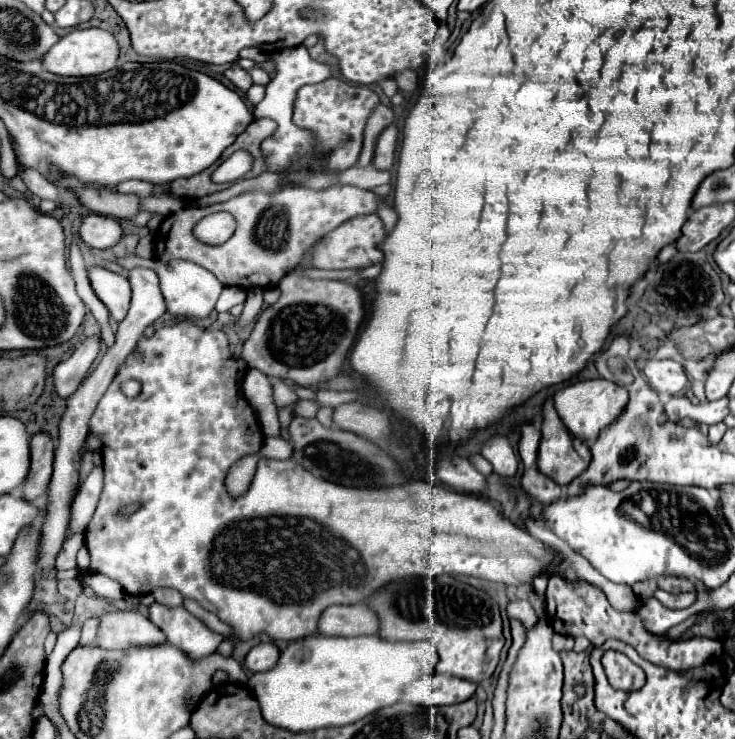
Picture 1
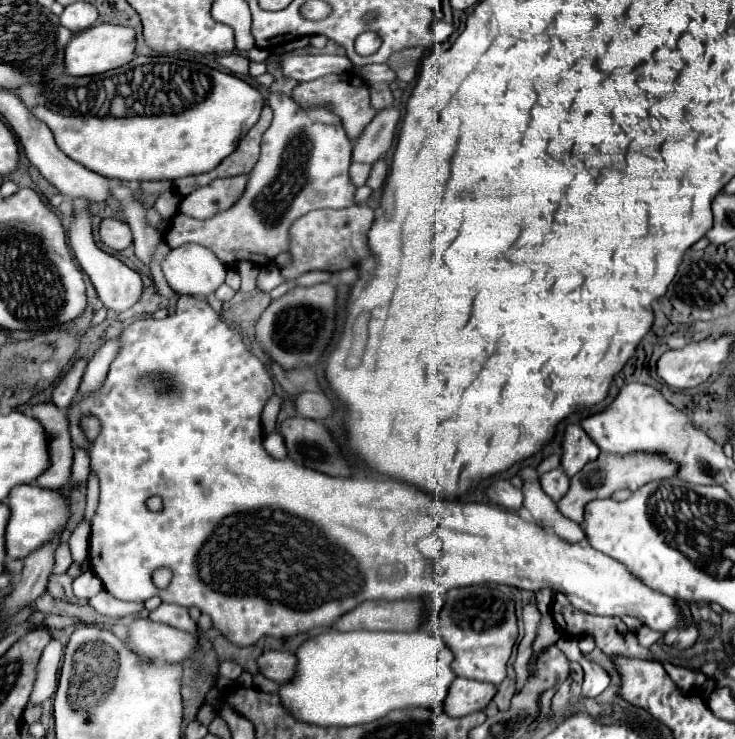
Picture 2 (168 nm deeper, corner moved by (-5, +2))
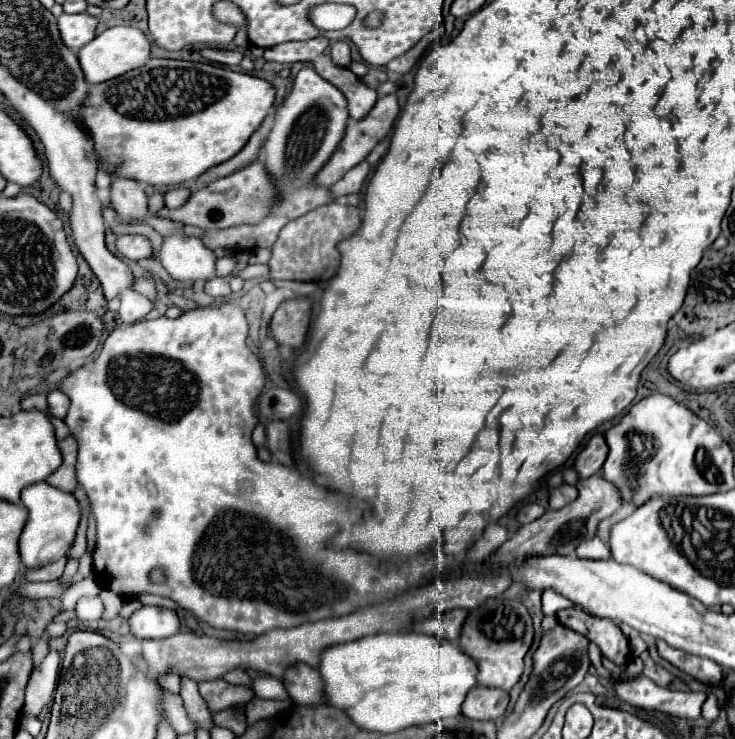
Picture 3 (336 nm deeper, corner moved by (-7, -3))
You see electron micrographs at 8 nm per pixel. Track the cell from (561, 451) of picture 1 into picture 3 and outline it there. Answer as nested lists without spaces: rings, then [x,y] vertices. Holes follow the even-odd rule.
[[[596,433],[588,445],[580,451],[580,455],[576,457],[576,471],[580,475],[580,479],[586,479],[586,477],[592,477],[596,473],[600,473],[604,461],[606,461],[606,455],[608,455],[608,445],[606,445],[606,439],[604,435]]]

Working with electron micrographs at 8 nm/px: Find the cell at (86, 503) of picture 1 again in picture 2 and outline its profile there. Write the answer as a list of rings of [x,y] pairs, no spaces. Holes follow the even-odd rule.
[[[86,518],[80,520],[80,524],[76,526],[76,530],[72,532],[68,544],[72,550],[72,558],[74,562],[82,562],[84,558],[88,558],[88,536],[90,536],[90,524],[86,522]]]

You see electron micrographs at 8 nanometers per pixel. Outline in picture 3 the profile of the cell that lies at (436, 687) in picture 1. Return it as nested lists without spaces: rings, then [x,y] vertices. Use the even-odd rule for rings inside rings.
[[[476,687],[472,693],[468,693],[468,701],[464,701],[462,715],[468,719],[480,719],[480,721],[492,721],[504,717],[510,703],[510,693],[502,689],[490,689],[490,687]]]

